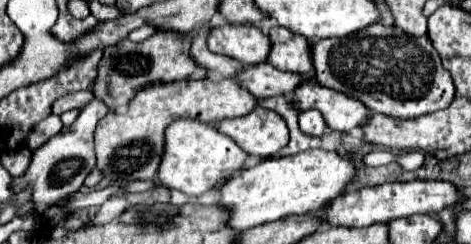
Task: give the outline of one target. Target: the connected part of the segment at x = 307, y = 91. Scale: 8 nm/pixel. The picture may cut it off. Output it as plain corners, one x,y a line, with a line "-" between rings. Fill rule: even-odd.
315,79
297,87
297,91
289,95
289,99
299,111
321,111
327,127
341,133
349,133
355,127
365,127
371,117
371,111
361,101
345,97
343,93
333,91
329,87
323,87

